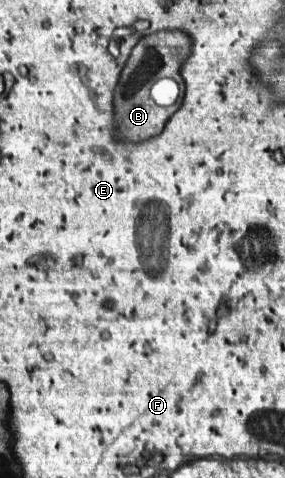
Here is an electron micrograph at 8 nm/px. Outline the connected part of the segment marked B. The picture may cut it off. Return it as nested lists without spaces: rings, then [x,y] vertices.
[[[157,31],[151,35],[141,37],[141,41],[133,47],[133,53],[129,57],[129,61],[123,67],[119,85],[115,89],[115,123],[119,127],[119,139],[125,141],[145,141],[157,133],[161,133],[161,129],[165,127],[165,121],[169,115],[173,115],[179,105],[181,105],[181,95],[179,99],[171,105],[171,107],[161,107],[157,105],[151,95],[149,89],[151,85],[161,79],[161,77],[169,77],[175,79],[181,87],[183,93],[183,79],[179,75],[179,55],[175,55],[175,51],[179,51],[179,55],[187,55],[189,53],[189,41],[185,37],[185,33],[181,31]]]

